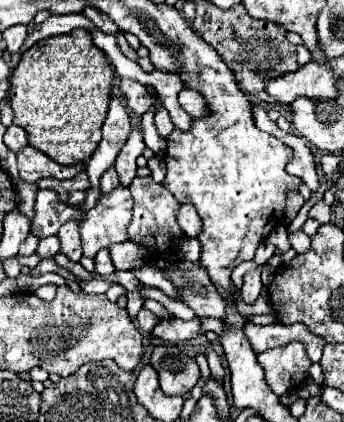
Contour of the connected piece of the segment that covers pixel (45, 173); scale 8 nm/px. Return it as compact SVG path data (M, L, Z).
M27 145L27 149L17 153L17 163L19 163L19 175L21 175L23 181L39 181L43 177L71 179L81 169L81 165L63 167L63 165L55 163L51 157L47 157L45 153L37 151L31 145Z

